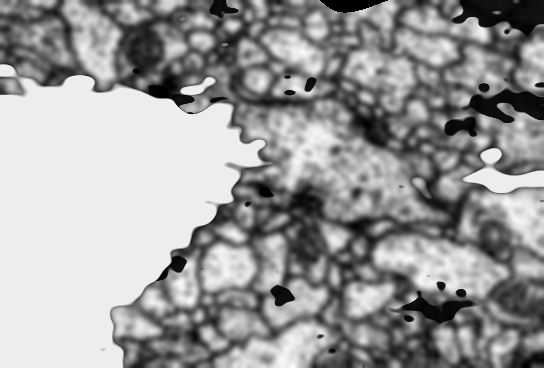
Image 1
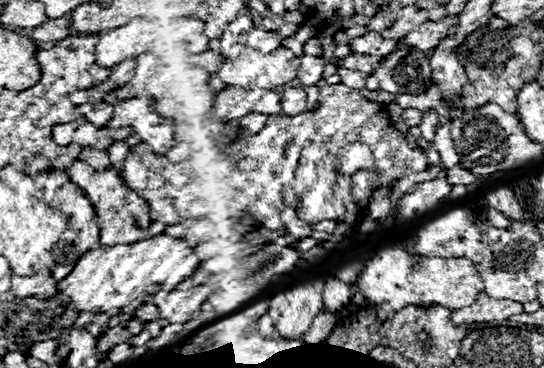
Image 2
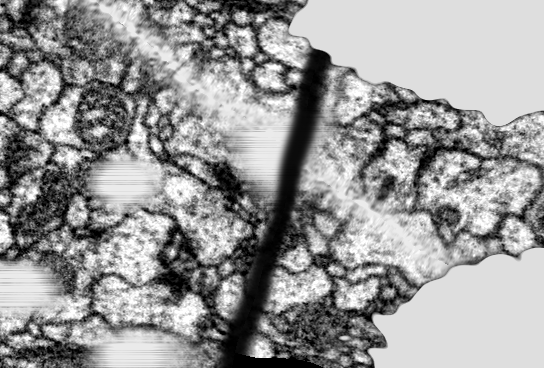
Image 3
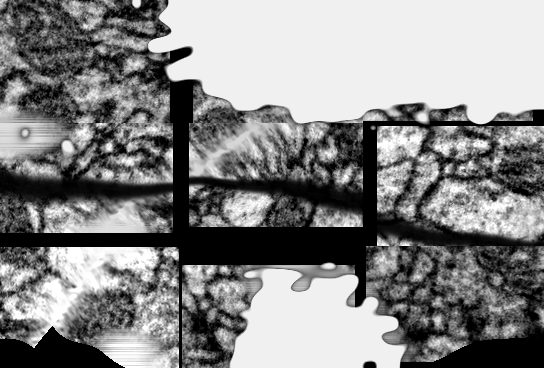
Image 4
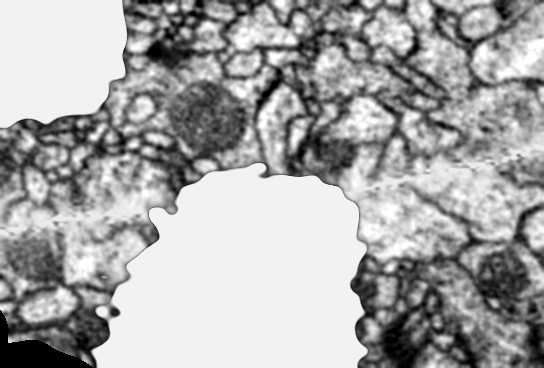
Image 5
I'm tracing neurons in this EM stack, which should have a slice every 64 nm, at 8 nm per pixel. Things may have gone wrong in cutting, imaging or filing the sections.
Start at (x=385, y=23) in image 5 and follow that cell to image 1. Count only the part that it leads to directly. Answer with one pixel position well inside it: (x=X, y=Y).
(x=441, y=52)

